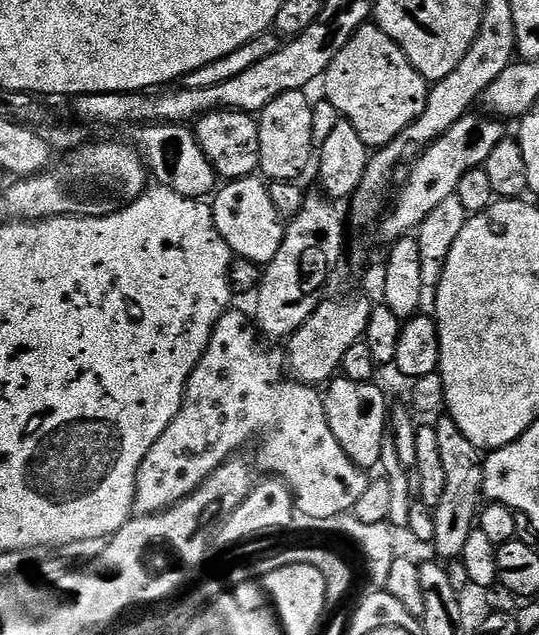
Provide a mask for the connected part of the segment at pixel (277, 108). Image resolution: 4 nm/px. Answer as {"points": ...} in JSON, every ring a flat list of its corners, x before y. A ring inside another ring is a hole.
{"points":[[298,90,297,92,285,92,285,96,277,96,277,100,273,100,273,104,269,104,260,110,257,115,257,121,259,124,259,139,261,140,261,152,259,153,259,169,258,173,262,175,264,179,276,182,277,180,285,180,286,182,294,182,300,176,299,173,306,168,307,165,312,165,313,162,313,102,312,99,307,99,308,95,304,91]]}

